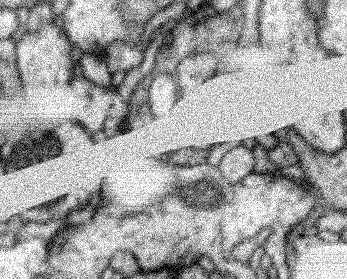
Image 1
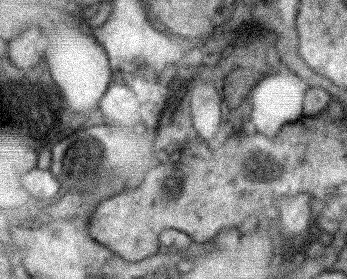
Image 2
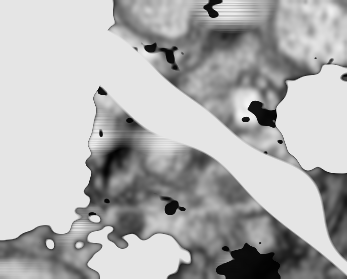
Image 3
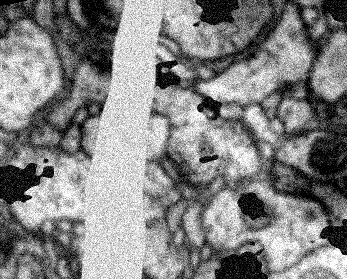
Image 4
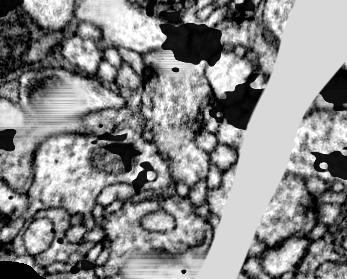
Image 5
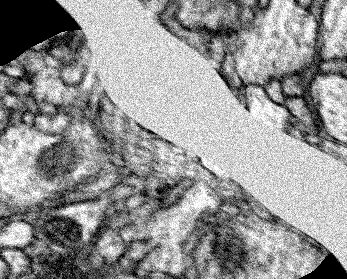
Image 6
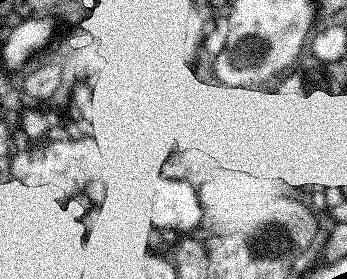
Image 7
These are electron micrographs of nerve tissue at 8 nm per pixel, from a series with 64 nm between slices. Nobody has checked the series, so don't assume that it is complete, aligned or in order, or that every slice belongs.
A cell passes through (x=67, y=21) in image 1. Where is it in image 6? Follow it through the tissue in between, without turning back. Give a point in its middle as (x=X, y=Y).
(x=169, y=224)

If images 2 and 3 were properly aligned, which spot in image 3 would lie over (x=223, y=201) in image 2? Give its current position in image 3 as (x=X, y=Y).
(x=188, y=227)

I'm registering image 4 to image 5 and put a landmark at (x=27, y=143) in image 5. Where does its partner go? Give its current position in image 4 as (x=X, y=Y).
(x=341, y=202)

